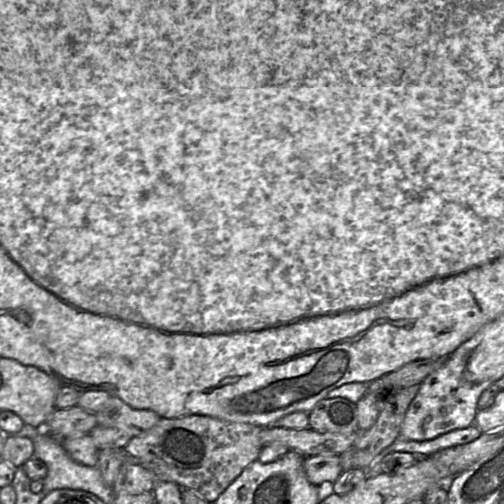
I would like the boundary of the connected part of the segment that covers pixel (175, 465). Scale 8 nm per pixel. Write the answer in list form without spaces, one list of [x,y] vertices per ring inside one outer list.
[[[203,415],[161,418],[147,432],[131,438],[124,452],[150,470],[157,480],[193,489],[214,503],[243,469],[258,458],[263,447],[259,438],[261,430],[257,425]]]

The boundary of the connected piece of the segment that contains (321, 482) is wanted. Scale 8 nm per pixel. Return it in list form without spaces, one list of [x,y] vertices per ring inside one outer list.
[[[336,454],[307,456],[303,466],[308,480],[319,487],[329,487],[343,471]]]

